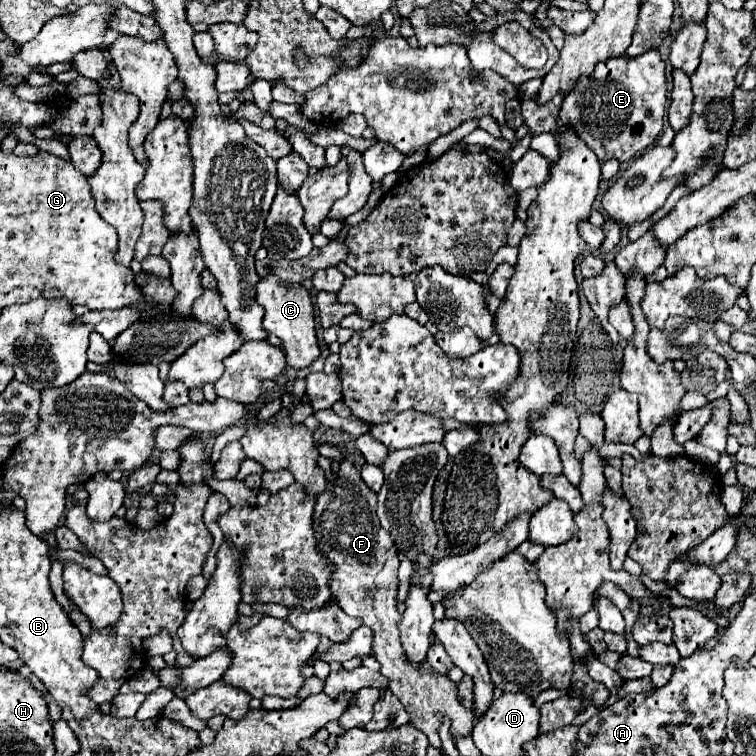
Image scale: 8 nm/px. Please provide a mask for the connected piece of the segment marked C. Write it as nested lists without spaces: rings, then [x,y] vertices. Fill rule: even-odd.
[[[278,277],[260,279],[256,285],[258,297],[256,301],[266,309],[264,315],[264,331],[268,335],[276,335],[282,341],[286,351],[288,367],[306,369],[320,357],[320,347],[316,339],[316,321],[314,321],[314,305],[310,293],[302,285],[284,285]]]

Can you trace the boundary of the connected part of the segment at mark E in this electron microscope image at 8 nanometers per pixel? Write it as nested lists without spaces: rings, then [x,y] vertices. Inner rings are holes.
[[[658,49],[632,59],[614,57],[596,65],[592,77],[580,77],[576,89],[564,97],[558,125],[572,125],[586,145],[600,157],[628,161],[656,141],[664,125],[666,75]]]

